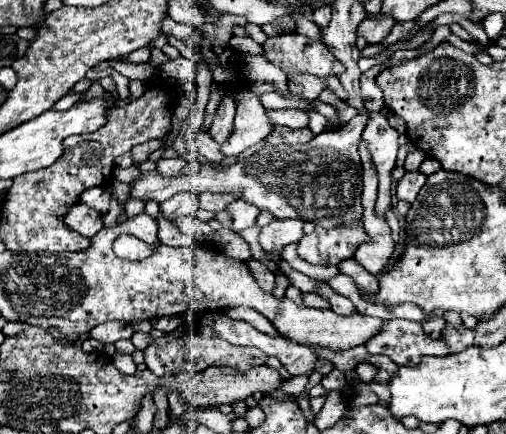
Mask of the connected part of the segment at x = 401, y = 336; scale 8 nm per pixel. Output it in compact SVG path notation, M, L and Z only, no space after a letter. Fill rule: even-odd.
M393 319L387 321L383 331L367 343L371 355L387 355L401 367L415 367L425 355L451 355L443 339L425 335L421 323Z

